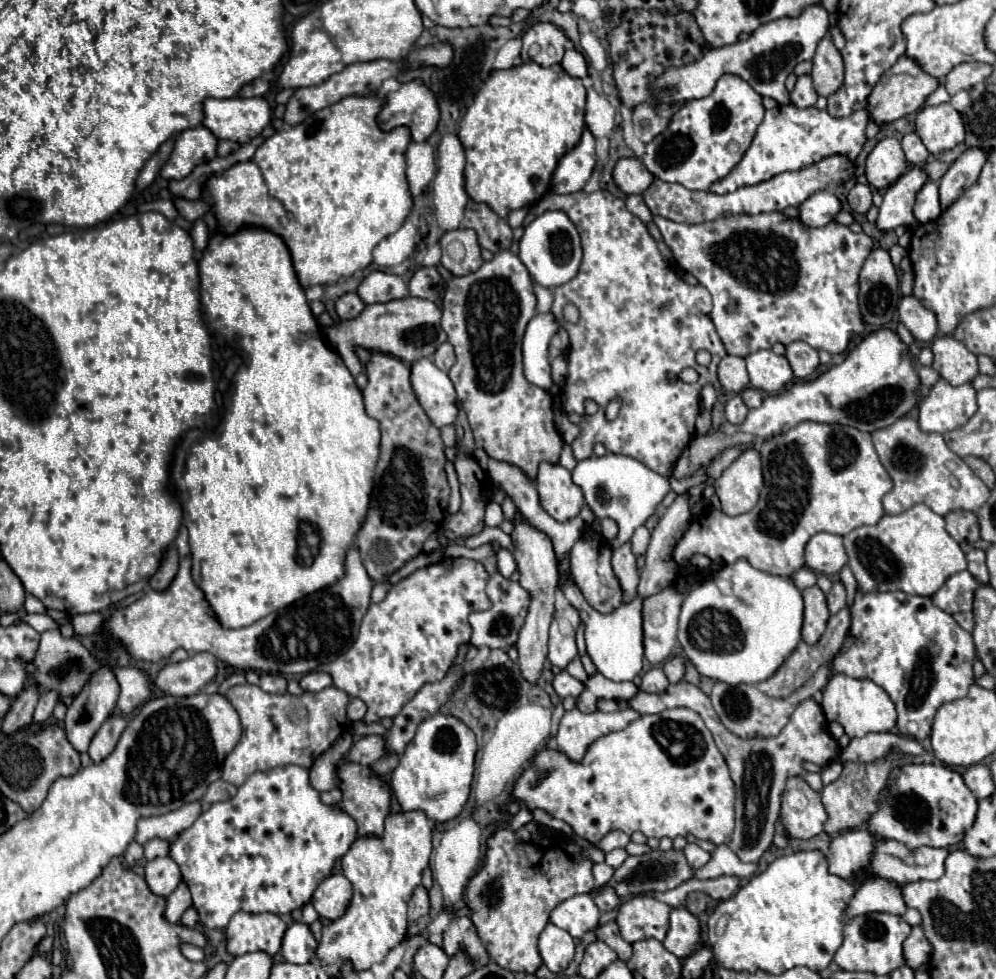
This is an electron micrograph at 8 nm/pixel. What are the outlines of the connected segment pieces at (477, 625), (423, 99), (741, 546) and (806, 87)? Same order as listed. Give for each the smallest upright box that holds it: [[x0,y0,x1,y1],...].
[[470,571,532,651],[378,79,440,141],[674,421,892,575],[790,75,818,107]]

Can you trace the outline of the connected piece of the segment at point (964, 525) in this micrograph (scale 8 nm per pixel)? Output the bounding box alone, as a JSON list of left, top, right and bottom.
[946,511,980,543]

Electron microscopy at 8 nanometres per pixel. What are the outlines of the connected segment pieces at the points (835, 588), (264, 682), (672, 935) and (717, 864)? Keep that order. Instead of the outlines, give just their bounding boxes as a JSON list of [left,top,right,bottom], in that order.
[[826,581,846,615],[260,675,286,693],[662,909,700,957],[694,845,756,879]]

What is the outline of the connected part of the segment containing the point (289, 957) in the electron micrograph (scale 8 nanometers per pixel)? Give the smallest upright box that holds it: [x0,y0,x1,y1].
[280,921,316,963]

